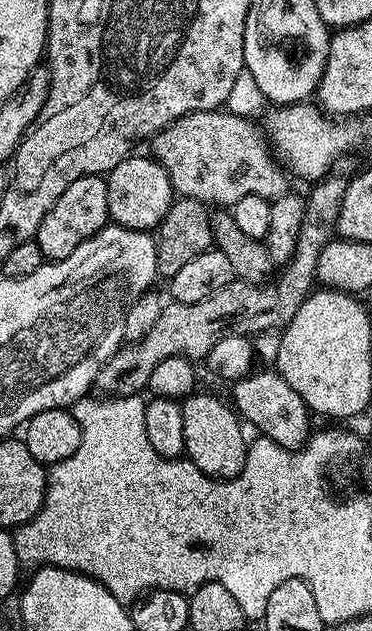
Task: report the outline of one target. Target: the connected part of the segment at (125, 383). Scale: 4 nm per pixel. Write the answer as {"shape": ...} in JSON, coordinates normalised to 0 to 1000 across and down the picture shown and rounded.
{"shape":[[[898,269],[836,296],[844,300],[833,311],[820,312],[817,352],[806,355],[806,377],[796,377],[796,396],[785,396],[780,414],[755,420],[734,447],[680,450],[632,441],[613,447],[613,453],[581,460],[581,466],[559,466],[548,479],[449,480],[422,509],[411,512],[409,523],[398,525],[387,536],[360,544],[331,544],[328,550],[301,561],[301,567],[280,574],[253,601],[253,615],[274,620],[266,623],[285,631],[366,628],[395,620],[409,586],[419,586],[419,580],[430,580],[441,567],[503,564],[508,571],[532,574],[540,572],[540,564],[543,569],[562,566],[570,548],[581,548],[586,539],[637,528],[659,513],[704,507],[702,518],[715,523],[777,513],[796,491],[847,455],[849,415],[860,410],[860,396],[871,396],[884,380],[901,379],[914,320],[930,306],[933,290],[933,281],[919,281],[909,269]]]}

